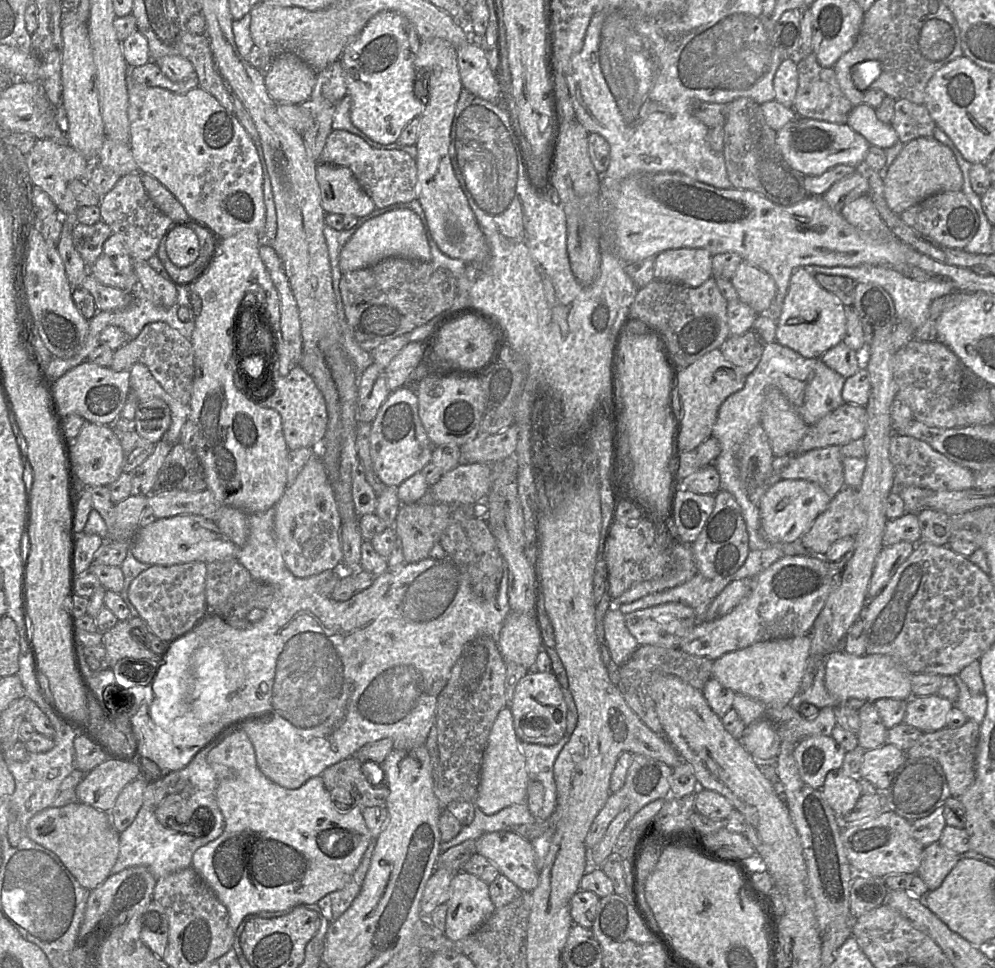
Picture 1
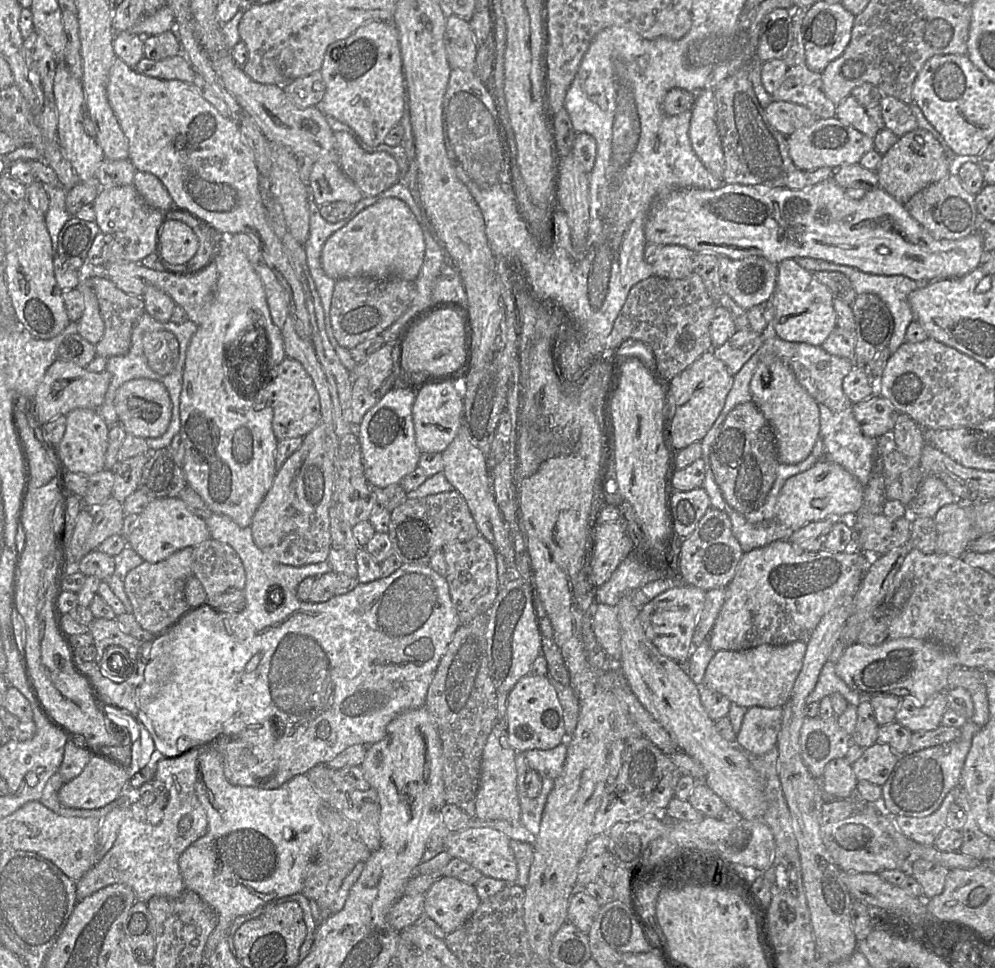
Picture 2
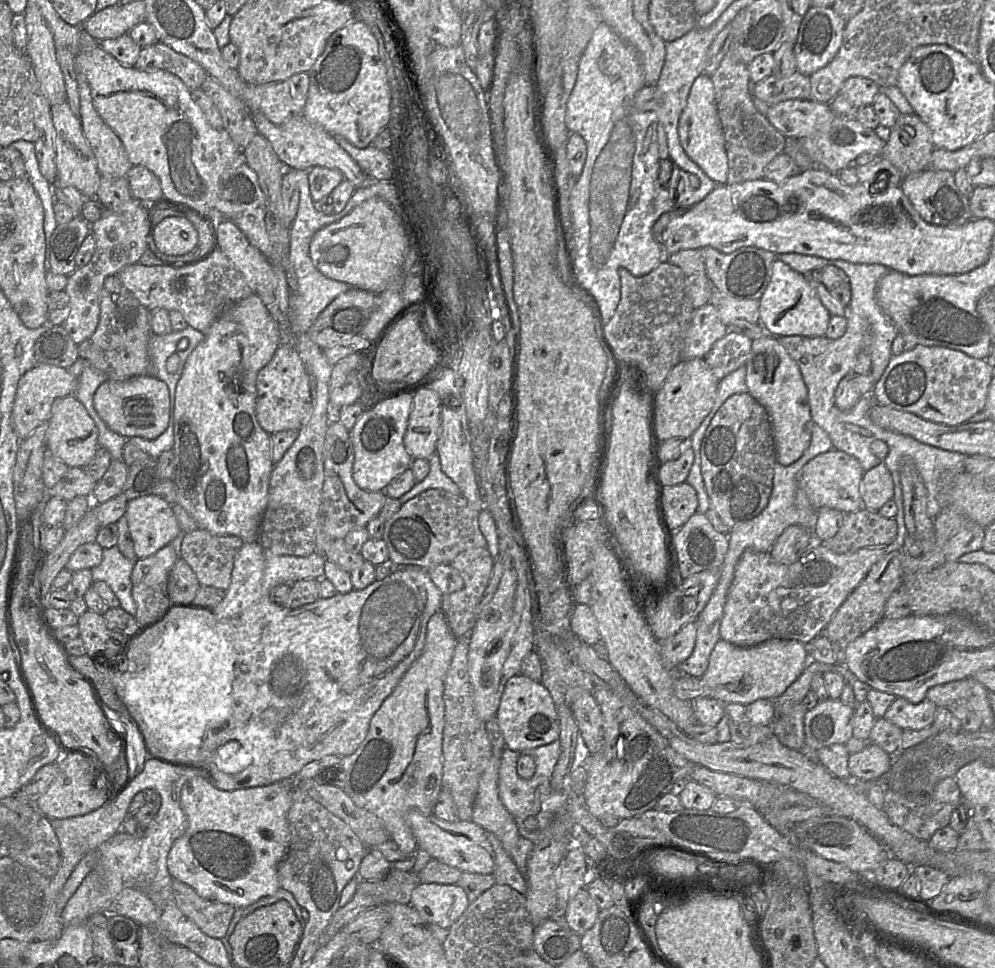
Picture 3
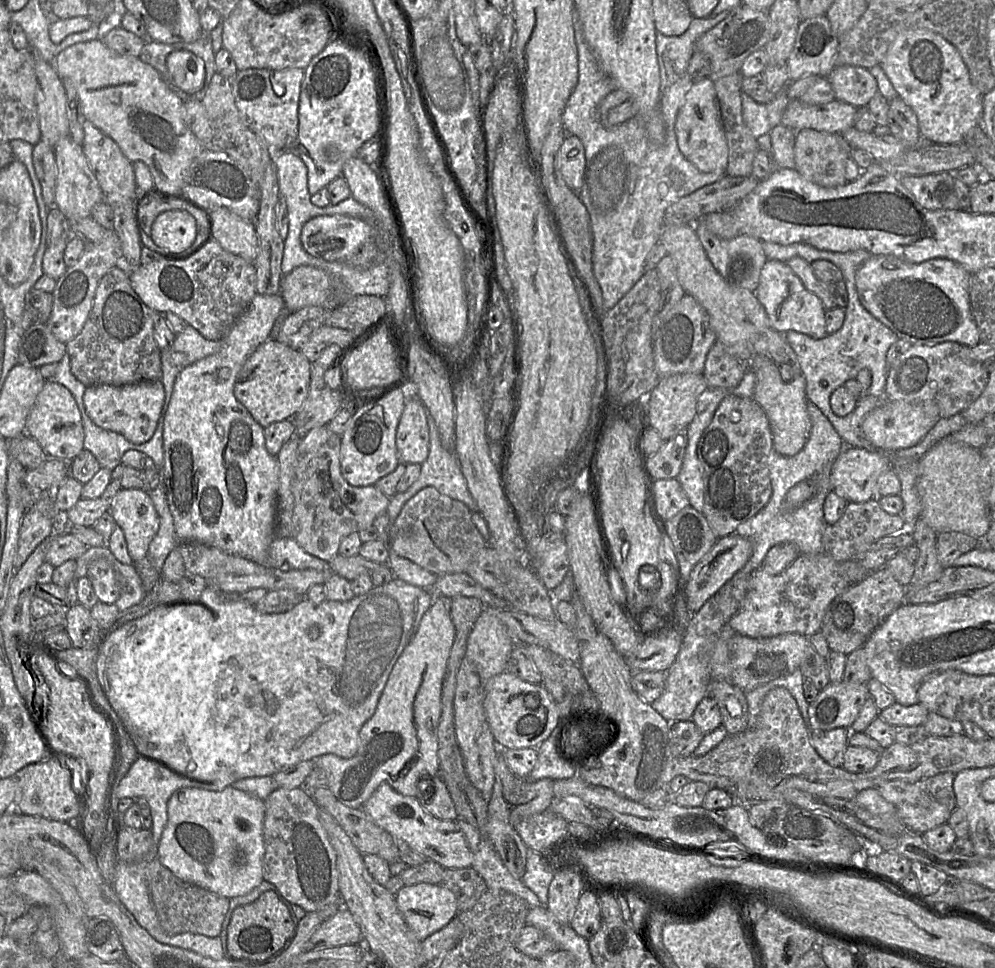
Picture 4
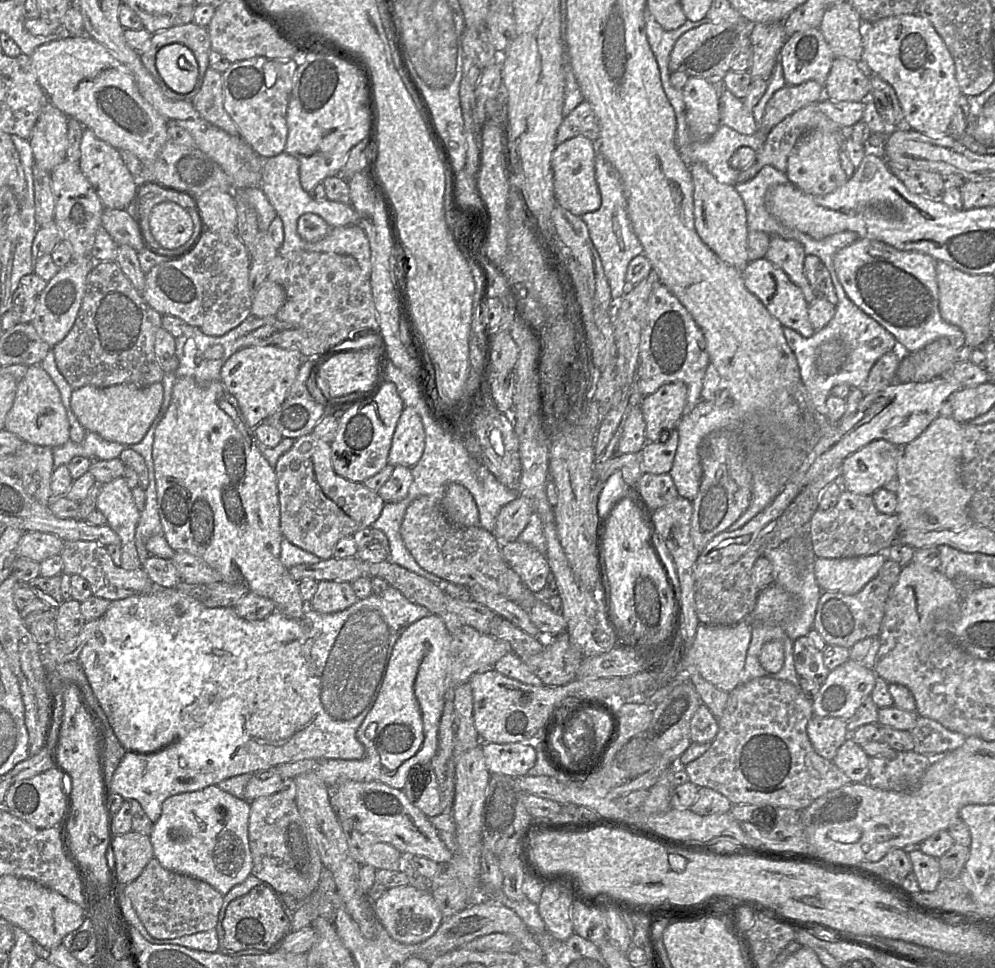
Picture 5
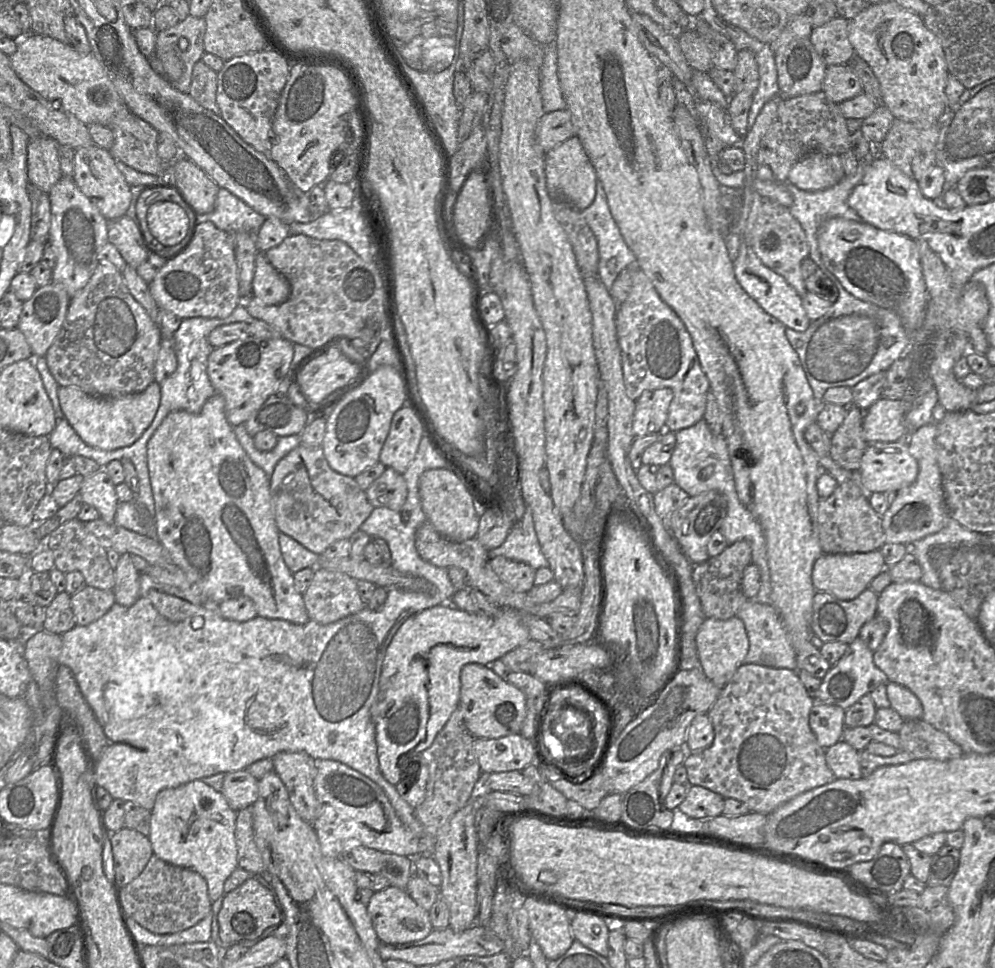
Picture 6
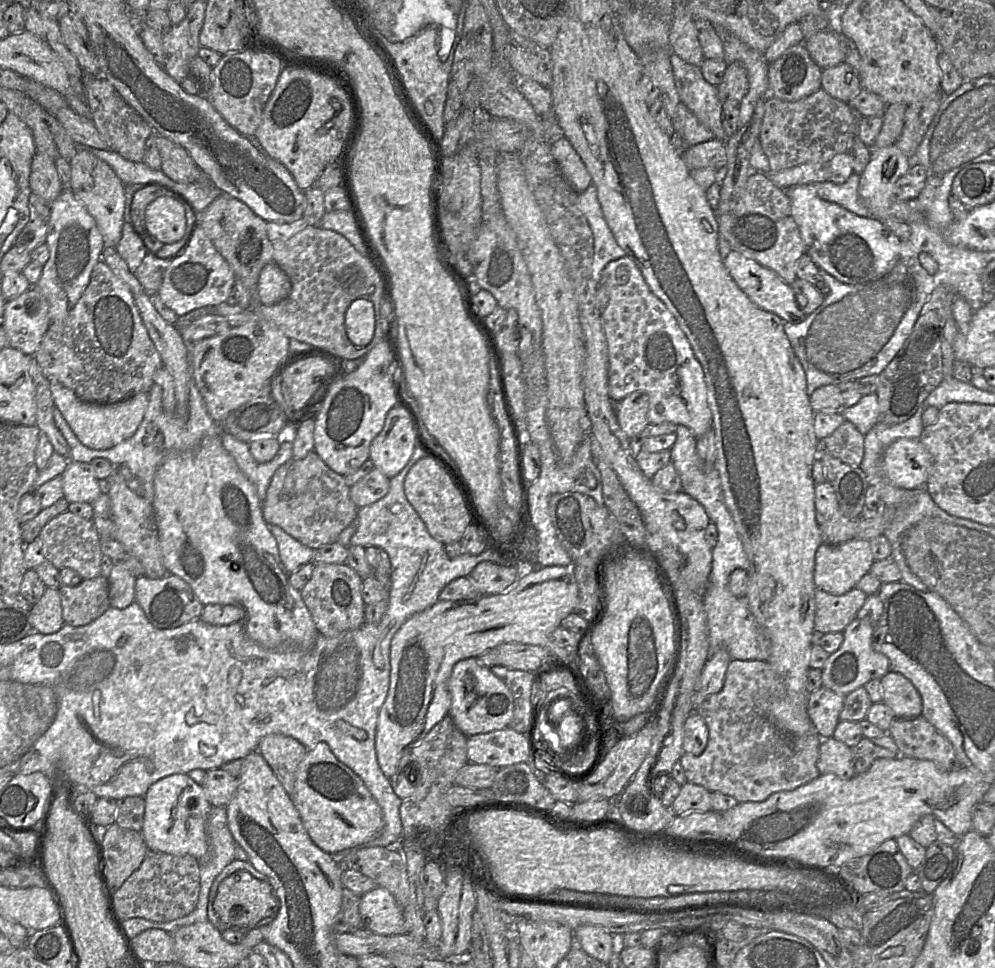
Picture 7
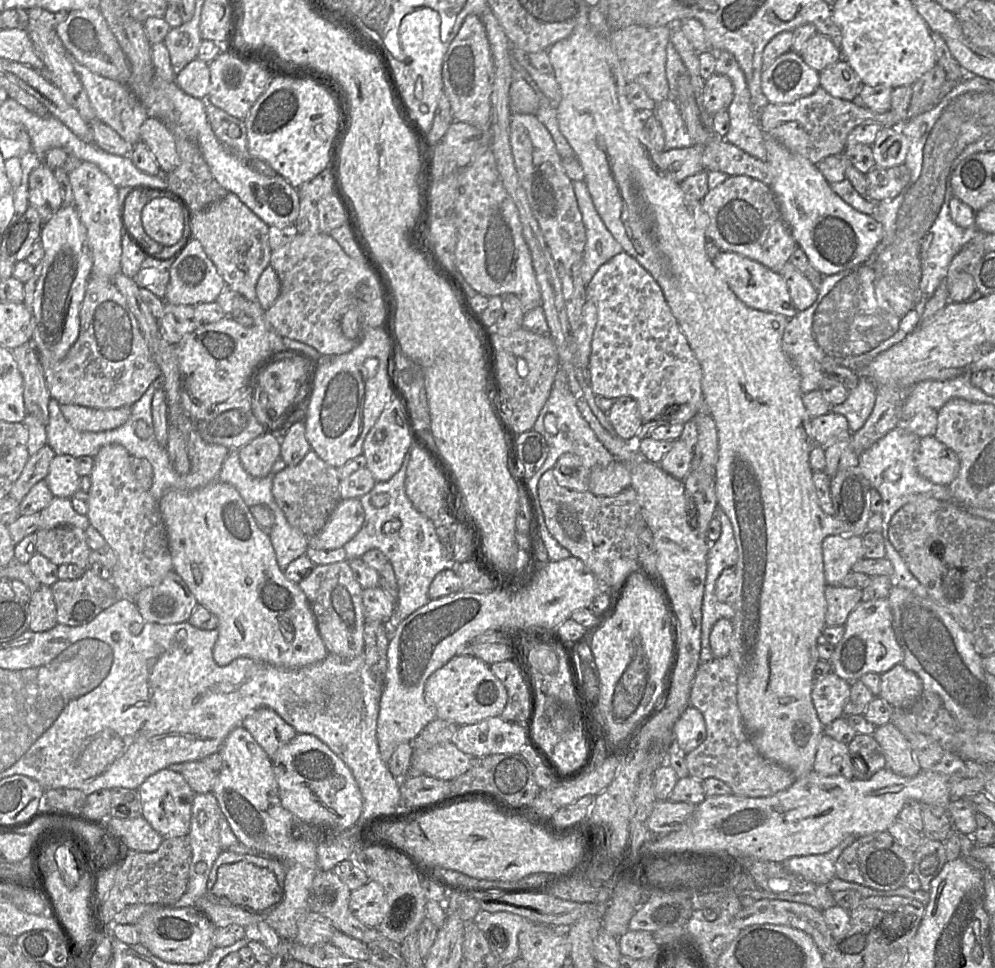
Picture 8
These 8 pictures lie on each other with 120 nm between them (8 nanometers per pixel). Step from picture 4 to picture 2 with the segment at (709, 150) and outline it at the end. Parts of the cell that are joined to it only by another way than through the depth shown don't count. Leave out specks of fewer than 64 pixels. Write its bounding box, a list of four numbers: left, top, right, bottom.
[689,89,724,179]

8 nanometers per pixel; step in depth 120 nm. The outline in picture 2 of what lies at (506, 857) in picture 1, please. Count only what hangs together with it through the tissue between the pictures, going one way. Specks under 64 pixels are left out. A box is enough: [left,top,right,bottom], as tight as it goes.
[444,827,517,884]

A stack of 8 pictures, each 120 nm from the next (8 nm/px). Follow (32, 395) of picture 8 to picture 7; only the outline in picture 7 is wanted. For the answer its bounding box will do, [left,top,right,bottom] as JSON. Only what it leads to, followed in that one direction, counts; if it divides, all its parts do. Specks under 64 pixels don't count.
[29,358,70,459]

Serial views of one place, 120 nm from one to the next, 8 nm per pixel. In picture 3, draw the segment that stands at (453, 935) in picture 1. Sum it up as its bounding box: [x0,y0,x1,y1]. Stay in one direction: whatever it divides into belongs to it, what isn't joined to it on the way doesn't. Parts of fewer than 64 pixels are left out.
[409,883,470,927]

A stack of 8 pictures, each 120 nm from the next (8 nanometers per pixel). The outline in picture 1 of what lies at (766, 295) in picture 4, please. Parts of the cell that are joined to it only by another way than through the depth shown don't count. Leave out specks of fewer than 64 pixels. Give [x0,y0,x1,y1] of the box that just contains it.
[775,268,845,358]

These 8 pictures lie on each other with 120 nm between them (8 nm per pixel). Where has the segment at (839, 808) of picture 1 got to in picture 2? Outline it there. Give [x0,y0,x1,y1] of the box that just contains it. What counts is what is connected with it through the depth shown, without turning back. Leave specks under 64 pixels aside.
[822,758,858,799]

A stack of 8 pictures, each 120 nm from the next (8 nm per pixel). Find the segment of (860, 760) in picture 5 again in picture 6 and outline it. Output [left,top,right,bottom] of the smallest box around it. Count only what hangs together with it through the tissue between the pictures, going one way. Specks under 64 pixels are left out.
[825,740,863,780]

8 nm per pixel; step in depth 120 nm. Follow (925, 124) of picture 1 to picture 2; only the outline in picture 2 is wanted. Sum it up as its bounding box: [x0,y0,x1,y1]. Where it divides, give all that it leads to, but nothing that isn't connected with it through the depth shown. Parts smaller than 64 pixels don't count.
[880,96,918,137]

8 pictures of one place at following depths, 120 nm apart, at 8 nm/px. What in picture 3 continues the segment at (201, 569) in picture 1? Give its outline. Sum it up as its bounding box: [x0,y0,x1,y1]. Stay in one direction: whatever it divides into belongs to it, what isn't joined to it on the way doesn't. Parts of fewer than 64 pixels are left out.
[131,545,178,629]

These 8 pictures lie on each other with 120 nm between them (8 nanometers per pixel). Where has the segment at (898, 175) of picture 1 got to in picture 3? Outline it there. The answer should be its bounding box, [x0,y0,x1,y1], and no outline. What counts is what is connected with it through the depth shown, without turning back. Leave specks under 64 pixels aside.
[880,113,934,176]

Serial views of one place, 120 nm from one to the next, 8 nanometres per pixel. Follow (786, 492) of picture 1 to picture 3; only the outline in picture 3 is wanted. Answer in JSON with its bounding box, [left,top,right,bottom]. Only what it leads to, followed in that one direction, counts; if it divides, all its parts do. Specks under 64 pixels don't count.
[797,449,864,514]

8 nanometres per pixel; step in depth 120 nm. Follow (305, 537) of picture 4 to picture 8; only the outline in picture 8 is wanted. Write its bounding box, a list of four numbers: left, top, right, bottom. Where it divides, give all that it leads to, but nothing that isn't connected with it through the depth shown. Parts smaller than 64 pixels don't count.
[272,449,342,537]

